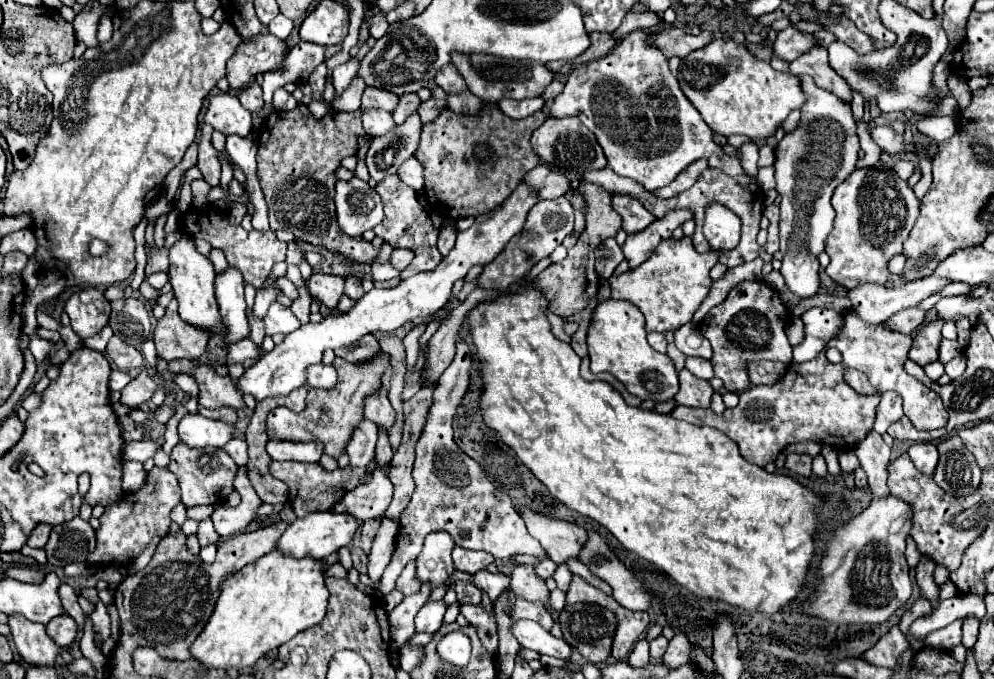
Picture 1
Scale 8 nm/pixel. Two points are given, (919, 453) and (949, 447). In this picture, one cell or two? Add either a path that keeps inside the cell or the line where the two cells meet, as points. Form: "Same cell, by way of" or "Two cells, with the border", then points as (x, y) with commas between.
Two cells, with the border (933, 476), (934, 470), (937, 468), (939, 460), (939, 452), (936, 442)

